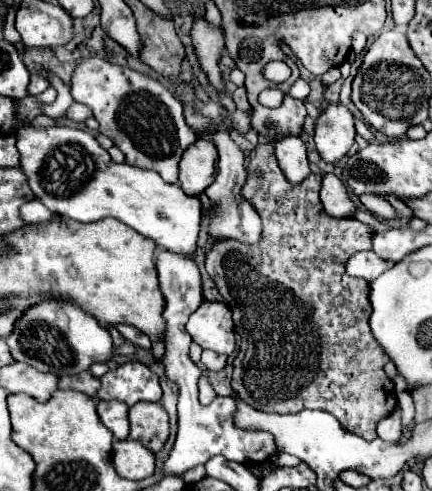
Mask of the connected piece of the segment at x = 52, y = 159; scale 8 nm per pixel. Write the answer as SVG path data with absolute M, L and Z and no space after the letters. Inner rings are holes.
M23 126L17 132L17 150L31 190L51 212L77 222L95 222L111 216L151 238L159 248L177 254L195 252L201 200L187 196L179 184L163 182L153 170L141 170L125 162L115 164L93 134L67 126Z

